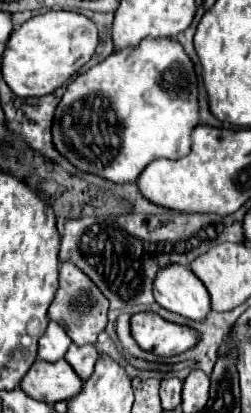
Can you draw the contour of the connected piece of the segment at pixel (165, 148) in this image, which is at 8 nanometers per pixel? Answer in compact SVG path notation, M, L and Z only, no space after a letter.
M171 39L171 41L143 41L143 45L139 45L139 49L131 49L131 53L111 53L105 61L97 63L95 67L91 67L89 71L81 73L75 81L69 83L65 95L61 97L55 115L53 115L53 145L55 149L79 171L83 173L93 173L97 177L103 177L111 183L133 183L137 181L137 177L141 175L141 171L155 159L181 159L183 155L189 153L191 147L191 131L199 121L199 105L197 105L197 77L193 71L193 63L189 61L189 57L185 55L183 47Z

